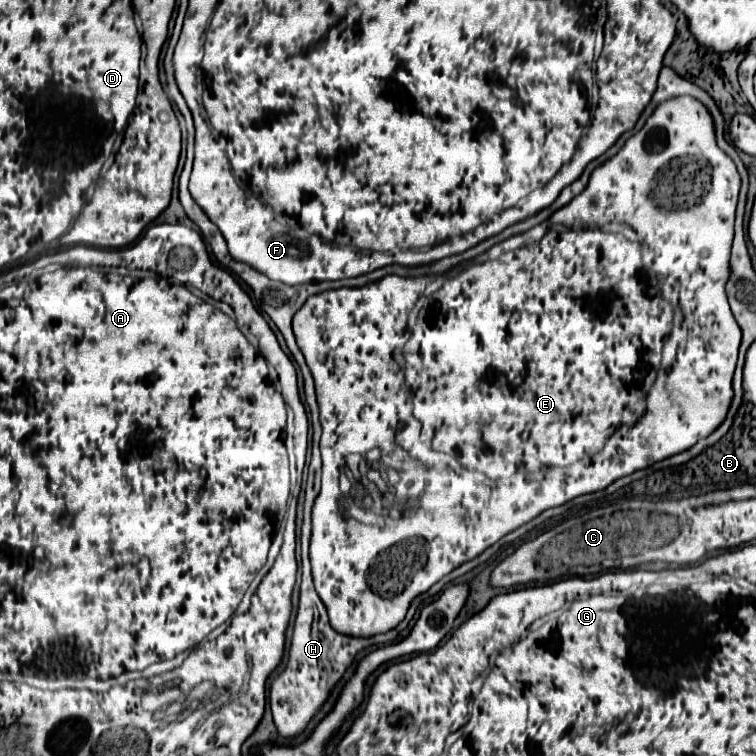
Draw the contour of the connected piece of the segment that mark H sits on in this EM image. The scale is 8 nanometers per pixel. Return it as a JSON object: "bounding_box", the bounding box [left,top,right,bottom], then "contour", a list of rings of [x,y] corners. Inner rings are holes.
{"bounding_box":[269,552,421,738],"contour":[[[303,552],[303,572],[301,572],[301,590],[299,590],[299,608],[295,616],[295,626],[293,626],[293,640],[289,646],[289,662],[283,672],[279,672],[271,680],[269,688],[269,706],[271,714],[275,720],[275,726],[283,738],[291,738],[301,734],[309,718],[315,714],[315,710],[323,704],[323,700],[329,696],[329,690],[335,686],[335,682],[343,676],[345,668],[353,662],[355,654],[361,652],[365,646],[371,644],[381,644],[381,642],[393,642],[401,630],[405,630],[415,614],[415,610],[421,604],[421,596],[413,600],[407,616],[403,622],[399,622],[393,630],[385,634],[375,634],[371,638],[355,638],[355,636],[345,636],[337,630],[331,628],[327,610],[317,596],[311,580],[311,570],[309,570],[309,560],[307,554]]]}

